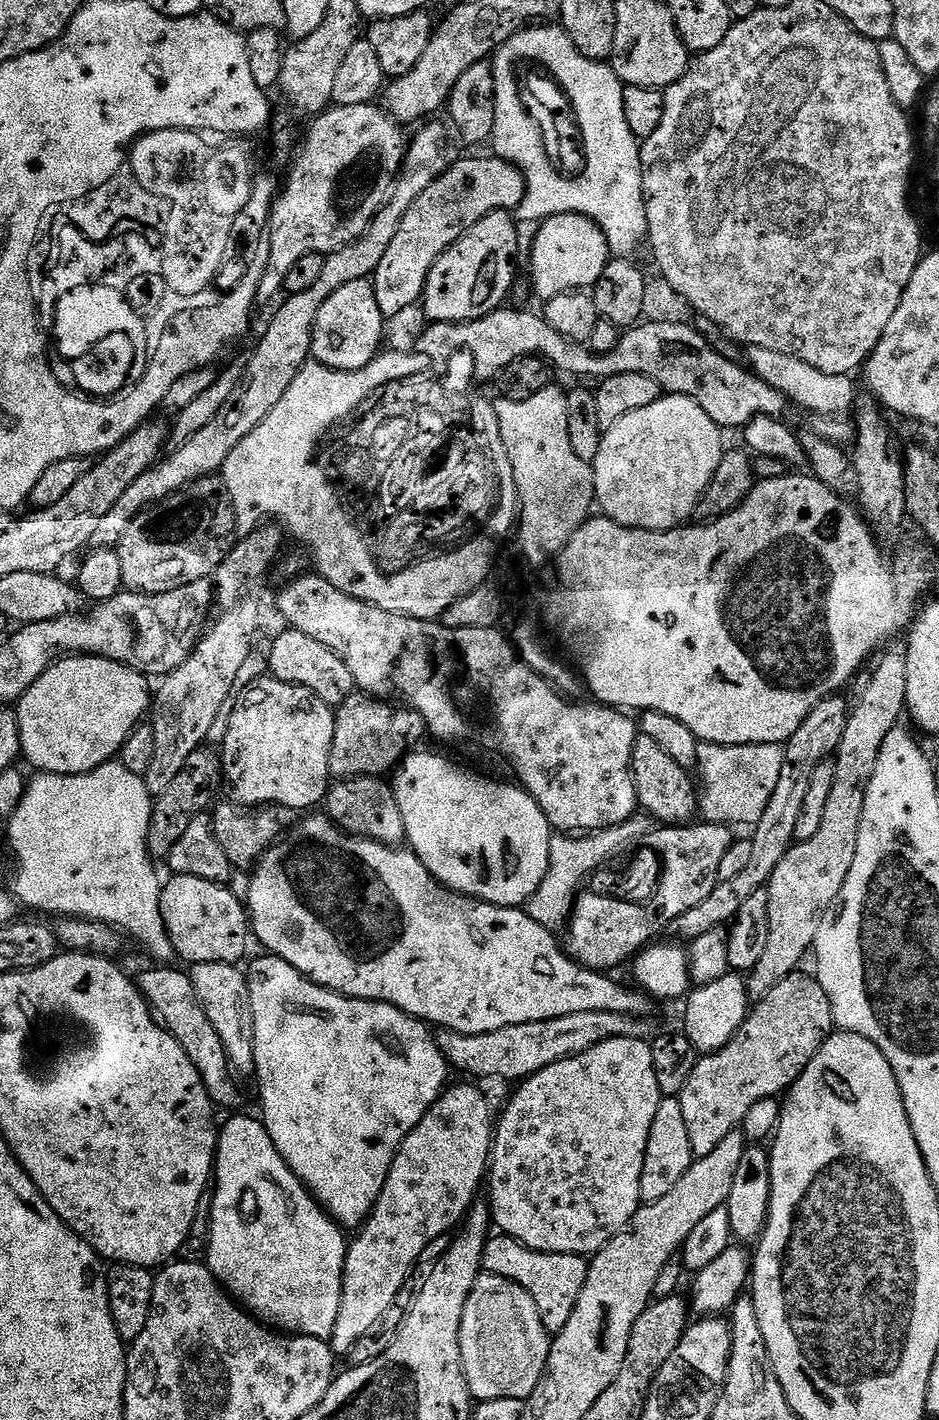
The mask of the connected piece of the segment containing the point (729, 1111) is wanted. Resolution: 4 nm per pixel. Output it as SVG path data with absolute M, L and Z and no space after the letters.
M797 970L788 976L770 994L755 1001L748 1017L742 1022L738 1034L722 1046L722 1050L701 1055L694 1066L694 1074L690 1074L690 1082L686 1082L686 1090L678 1097L682 1106L682 1119L686 1122L686 1130L690 1134L690 1146L693 1157L699 1158L710 1154L726 1134L737 1131L746 1118L750 1106L768 1097L779 1097L787 1093L793 1082L802 1074L802 1070L818 1054L818 1050L834 1031L832 1007L826 990L822 990L820 981L815 975L803 976Z

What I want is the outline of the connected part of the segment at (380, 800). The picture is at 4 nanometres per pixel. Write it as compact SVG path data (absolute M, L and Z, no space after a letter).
M351 776L348 780L333 783L326 797L326 815L343 832L350 832L354 836L364 836L368 840L377 840L379 844L393 846L405 843L406 822L402 822L402 810L398 810L396 789L387 779Z

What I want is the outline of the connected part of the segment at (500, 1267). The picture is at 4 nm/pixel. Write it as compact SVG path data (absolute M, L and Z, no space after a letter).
M503 1234L489 1235L484 1244L483 1271L522 1286L522 1290L534 1298L534 1306L538 1306L538 1314L549 1334L560 1332L562 1326L570 1322L570 1314L574 1314L574 1306L578 1306L578 1294L582 1294L582 1286L586 1286L588 1265L583 1255L539 1252Z

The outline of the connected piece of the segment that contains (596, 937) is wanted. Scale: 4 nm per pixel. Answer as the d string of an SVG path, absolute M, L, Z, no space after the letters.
M692 822L687 826L656 826L633 840L626 849L626 855L632 859L632 869L620 880L620 892L625 900L589 890L577 896L566 929L566 948L572 959L602 973L619 964L627 965L659 937L656 935L667 924L669 927L686 910L710 898L720 880L718 866L732 845L732 832L726 824Z

